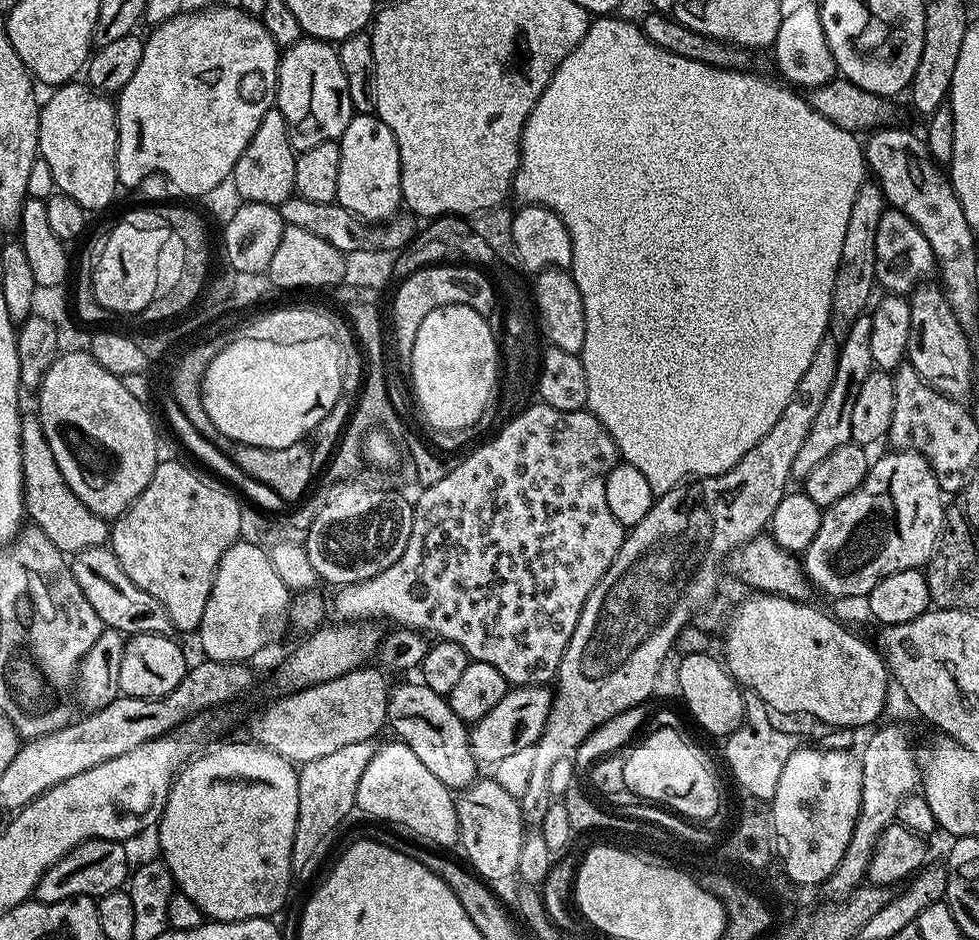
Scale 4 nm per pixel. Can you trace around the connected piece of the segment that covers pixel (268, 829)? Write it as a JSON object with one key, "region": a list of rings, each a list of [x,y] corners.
{"region":[[[247,742],[248,744],[224,744],[213,752],[205,751],[197,755],[195,759],[184,765],[172,781],[172,789],[168,795],[168,801],[164,807],[164,813],[160,819],[160,856],[170,870],[170,874],[176,880],[179,891],[190,898],[209,921],[217,920],[249,920],[250,918],[275,917],[276,911],[284,904],[288,896],[288,883],[292,880],[294,865],[292,851],[294,850],[294,830],[298,826],[298,768],[291,760],[282,758],[269,748],[263,748],[261,744]]]}

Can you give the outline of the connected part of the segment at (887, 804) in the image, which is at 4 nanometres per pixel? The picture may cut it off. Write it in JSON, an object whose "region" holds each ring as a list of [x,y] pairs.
{"region":[[[881,723],[875,729],[877,732],[865,742],[864,752],[859,753],[862,766],[862,802],[859,804],[854,834],[846,846],[846,854],[842,854],[842,862],[838,862],[834,874],[830,874],[826,882],[826,889],[828,888],[832,898],[849,896],[865,881],[878,838],[897,819],[899,804],[914,792],[914,782],[919,781],[914,743],[912,744],[912,736],[908,733],[907,726],[883,724]]]}

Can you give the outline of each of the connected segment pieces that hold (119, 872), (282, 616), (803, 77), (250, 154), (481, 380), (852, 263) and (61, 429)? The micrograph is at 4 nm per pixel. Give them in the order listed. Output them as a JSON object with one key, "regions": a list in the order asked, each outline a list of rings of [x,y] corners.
{"regions":[[[[87,840],[77,848],[71,848],[63,858],[54,862],[38,882],[35,899],[49,904],[69,900],[71,896],[99,898],[108,892],[118,892],[125,887],[130,876],[130,867],[123,843],[118,840]]],[[[239,539],[235,544],[222,554],[222,562],[218,562],[218,570],[214,574],[214,586],[210,590],[210,598],[206,602],[206,611],[202,614],[202,622],[198,629],[200,636],[200,648],[203,655],[210,660],[235,664],[248,662],[263,650],[267,644],[272,644],[284,631],[289,631],[288,607],[292,605],[292,596],[278,578],[274,571],[274,562],[270,562],[267,551],[258,547],[257,544],[244,539]]],[[[815,3],[800,4],[797,8],[784,12],[782,22],[778,26],[778,38],[772,44],[770,55],[776,59],[776,68],[781,76],[779,79],[797,89],[821,88],[823,84],[837,79],[834,54],[826,42],[826,30],[822,30],[820,9]]],[[[273,106],[266,114],[266,118],[258,122],[258,130],[254,130],[254,138],[250,138],[246,150],[242,150],[242,158],[238,158],[234,166],[230,184],[236,187],[241,201],[279,206],[295,193],[294,166],[297,155],[288,140],[286,118],[280,113],[279,108]]],[[[455,304],[426,314],[422,326],[418,326],[410,357],[412,388],[429,429],[457,432],[472,428],[487,410],[488,399],[493,399],[498,388],[498,365],[502,360],[498,340],[488,323],[489,317],[478,314],[478,310]]],[[[865,182],[860,185],[854,198],[854,206],[850,206],[850,222],[846,226],[846,238],[842,241],[842,258],[840,268],[836,272],[836,285],[832,291],[831,315],[835,319],[836,316],[845,322],[858,319],[873,299],[872,288],[877,287],[874,241],[878,235],[878,221],[882,218],[885,207],[884,192],[879,184]]],[[[89,351],[60,352],[50,370],[46,370],[38,395],[40,425],[54,453],[54,462],[58,462],[58,470],[62,470],[62,478],[66,478],[66,486],[78,494],[86,510],[94,510],[103,520],[115,521],[135,502],[138,494],[146,490],[162,456],[156,449],[156,424],[144,409],[145,401],[134,398],[123,386],[121,377],[102,370]]]]}

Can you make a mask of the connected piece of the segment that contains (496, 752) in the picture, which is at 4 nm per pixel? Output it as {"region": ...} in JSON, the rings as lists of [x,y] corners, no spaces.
{"region":[[[525,684],[509,687],[508,693],[481,720],[475,721],[470,728],[472,753],[481,765],[495,765],[497,760],[507,758],[517,750],[526,750],[540,741],[542,730],[552,709],[554,692],[542,684]]]}

